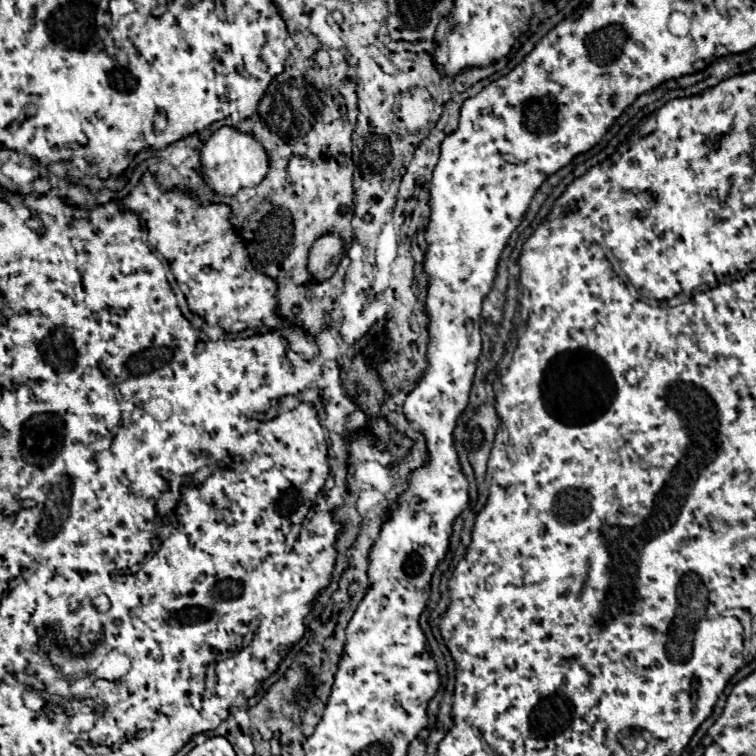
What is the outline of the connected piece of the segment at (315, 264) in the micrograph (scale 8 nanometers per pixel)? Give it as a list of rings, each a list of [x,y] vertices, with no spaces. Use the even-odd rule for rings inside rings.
[[[324,234],[310,248],[308,272],[314,282],[328,280],[344,256],[344,242],[336,234]]]

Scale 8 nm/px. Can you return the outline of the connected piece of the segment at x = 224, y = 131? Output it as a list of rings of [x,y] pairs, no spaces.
[[[222,126],[204,142],[200,150],[200,164],[206,186],[220,196],[234,196],[240,188],[258,186],[268,172],[268,158],[262,144],[256,138],[242,134],[230,126]]]

